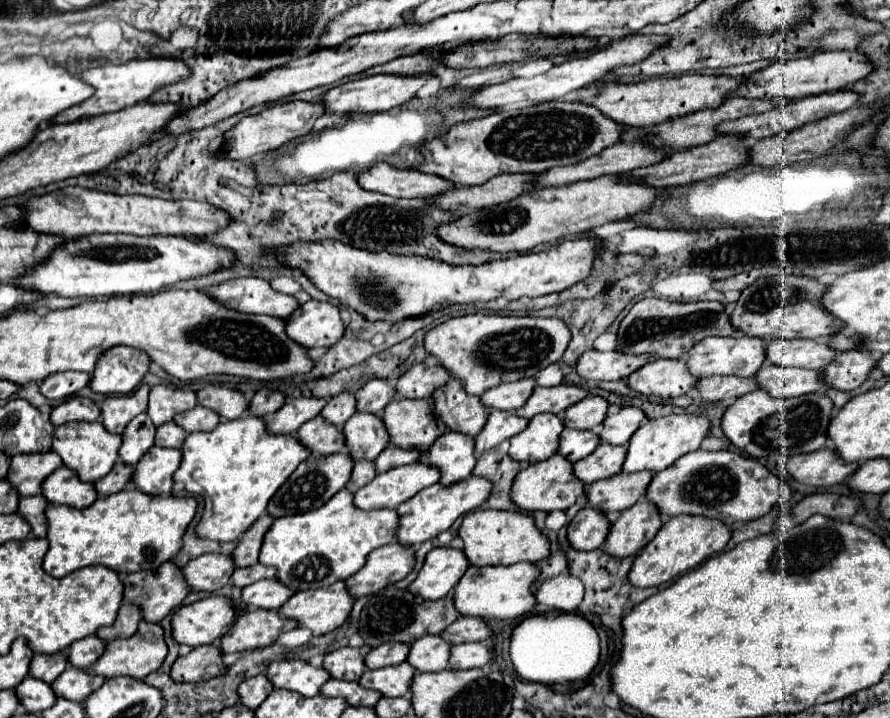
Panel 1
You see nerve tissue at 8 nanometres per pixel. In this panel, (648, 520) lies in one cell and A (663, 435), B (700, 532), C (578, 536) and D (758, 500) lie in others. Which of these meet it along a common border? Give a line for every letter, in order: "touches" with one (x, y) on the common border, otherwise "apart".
A: apart
B: touches (654, 535)
C: touches (606, 535)
D: touches (655, 505)

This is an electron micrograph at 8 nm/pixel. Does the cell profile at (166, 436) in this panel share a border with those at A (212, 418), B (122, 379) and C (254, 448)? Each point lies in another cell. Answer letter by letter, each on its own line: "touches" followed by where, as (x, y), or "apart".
A: touches (180, 426)
B: apart
C: touches (184, 442)

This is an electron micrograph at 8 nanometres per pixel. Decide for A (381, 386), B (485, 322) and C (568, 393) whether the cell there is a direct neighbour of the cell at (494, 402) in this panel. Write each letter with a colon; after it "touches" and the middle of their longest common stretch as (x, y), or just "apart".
A: apart
B: touches (507, 381)
C: touches (527, 400)

